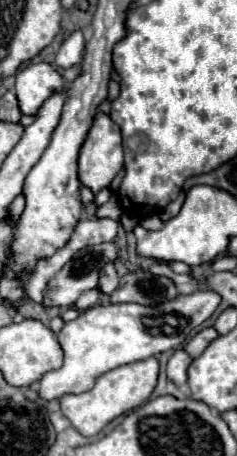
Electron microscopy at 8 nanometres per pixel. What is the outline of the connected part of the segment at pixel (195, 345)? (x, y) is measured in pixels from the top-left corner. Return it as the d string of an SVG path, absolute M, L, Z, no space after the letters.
M205 328L205 330L201 330L199 334L195 334L185 346L183 346L183 350L191 356L191 358L199 358L203 352L205 352L205 348L217 338L219 334L215 334L215 328Z

